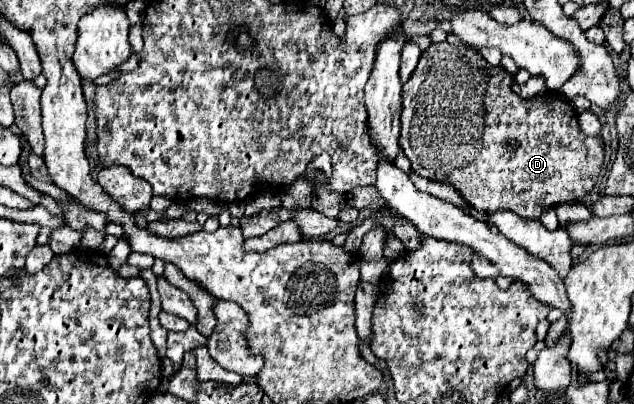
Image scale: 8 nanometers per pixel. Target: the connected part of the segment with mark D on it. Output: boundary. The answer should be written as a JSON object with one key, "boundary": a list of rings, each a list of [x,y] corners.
{"boundary":[[[441,42],[441,44],[431,44],[427,50],[423,50],[419,64],[415,68],[415,72],[411,74],[411,78],[403,84],[403,112],[401,112],[401,136],[399,136],[399,146],[403,148],[403,152],[407,154],[407,158],[411,160],[411,168],[415,174],[427,178],[427,180],[437,180],[437,182],[445,182],[451,184],[463,198],[467,204],[471,204],[473,208],[481,210],[481,212],[495,212],[495,210],[511,210],[521,218],[529,218],[535,220],[541,216],[543,208],[553,208],[557,204],[565,204],[565,202],[585,202],[585,198],[589,196],[589,192],[593,190],[601,164],[603,164],[603,142],[601,138],[595,136],[587,136],[579,130],[579,122],[577,122],[577,112],[573,110],[571,102],[567,98],[563,98],[559,92],[545,92],[533,98],[521,98],[519,94],[515,94],[513,90],[513,82],[515,76],[509,74],[505,68],[501,66],[491,66],[487,64],[487,60],[483,60],[473,48],[469,46],[453,46],[449,42]]]}

